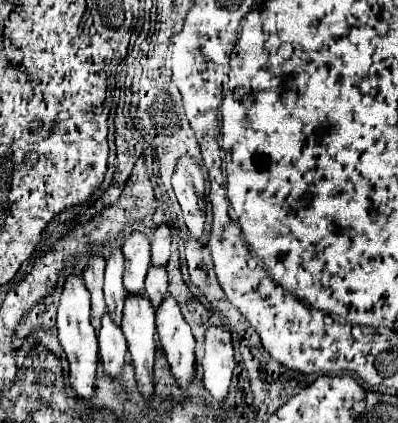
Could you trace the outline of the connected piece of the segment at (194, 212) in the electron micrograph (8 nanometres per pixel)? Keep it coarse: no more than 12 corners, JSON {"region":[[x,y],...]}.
{"region":[[179,159],[173,191],[191,235],[205,229],[205,179],[195,159]]}

